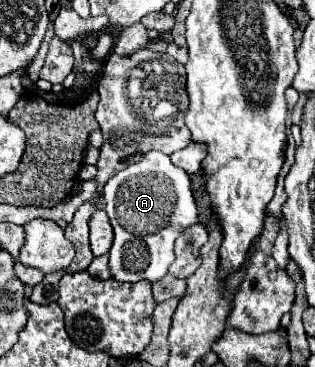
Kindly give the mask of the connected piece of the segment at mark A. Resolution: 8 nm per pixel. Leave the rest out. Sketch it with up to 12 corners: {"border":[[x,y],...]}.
{"border":[[162,152],[114,174],[110,274],[158,282],[198,222],[190,174]]}

